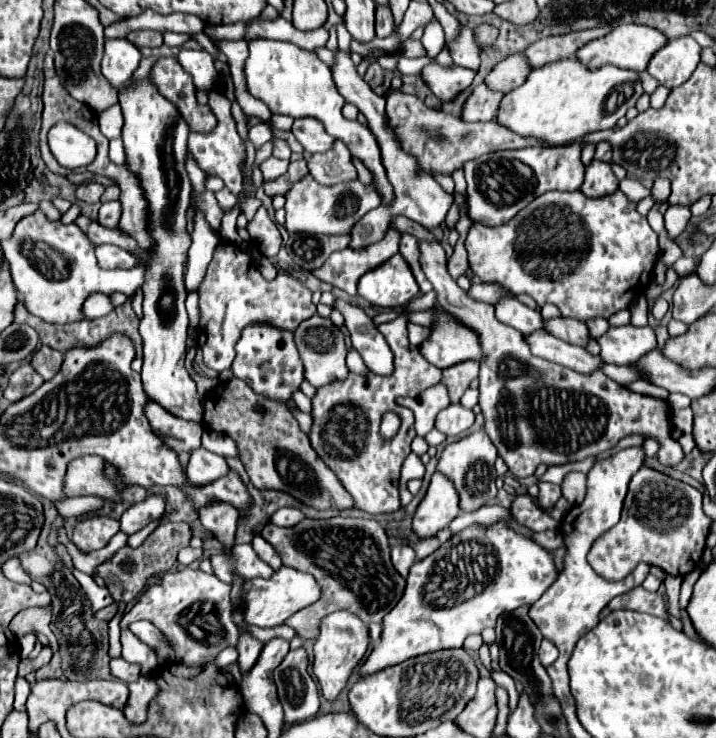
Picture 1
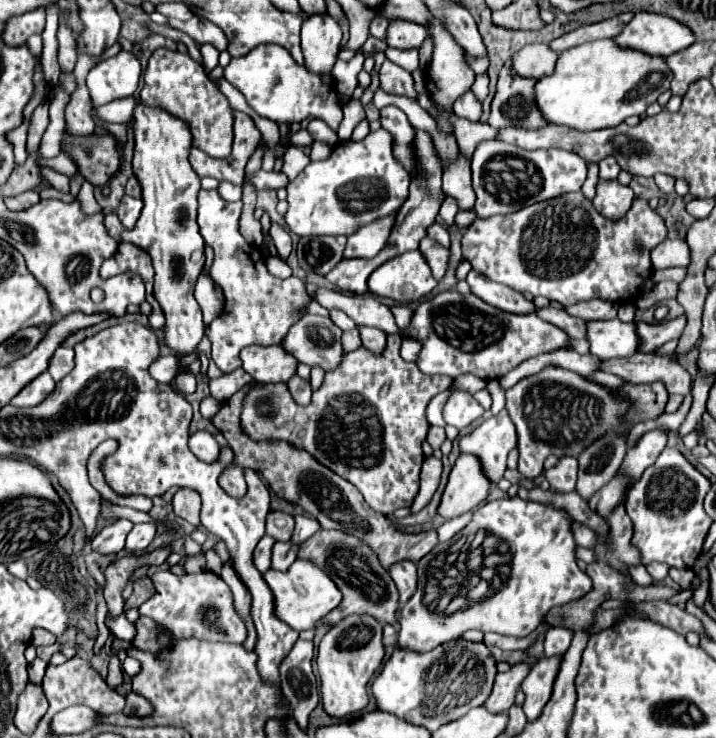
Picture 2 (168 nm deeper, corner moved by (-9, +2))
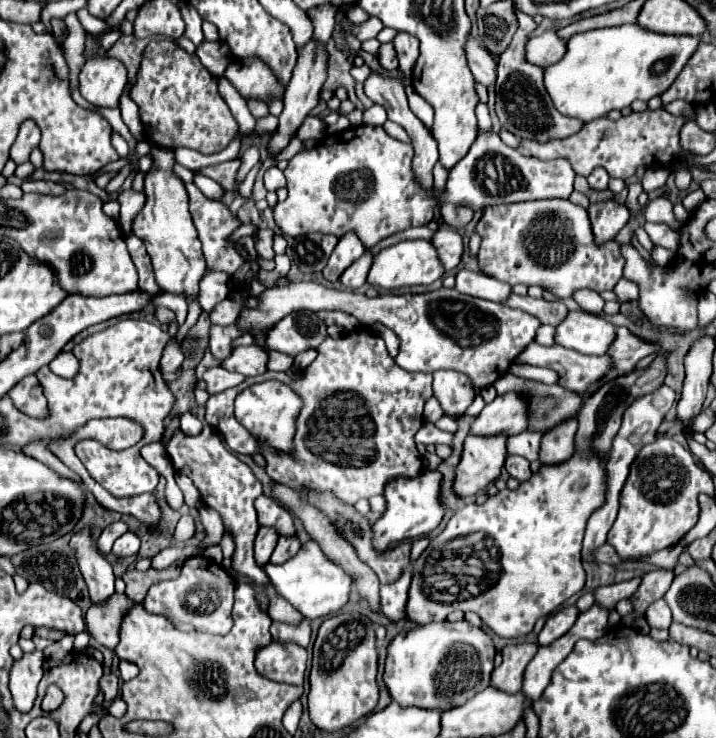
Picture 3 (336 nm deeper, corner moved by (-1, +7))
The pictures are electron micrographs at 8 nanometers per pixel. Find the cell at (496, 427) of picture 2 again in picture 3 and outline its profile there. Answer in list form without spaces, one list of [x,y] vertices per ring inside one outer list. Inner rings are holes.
[[[514,392],[496,396],[494,402],[486,404],[470,426],[472,436],[514,436],[526,430],[526,402]]]

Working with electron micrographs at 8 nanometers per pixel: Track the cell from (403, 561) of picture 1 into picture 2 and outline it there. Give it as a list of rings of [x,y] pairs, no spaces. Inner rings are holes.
[[[402,561],[390,567],[390,577],[394,579],[400,593],[400,607],[412,597],[416,591],[416,565],[412,561]]]

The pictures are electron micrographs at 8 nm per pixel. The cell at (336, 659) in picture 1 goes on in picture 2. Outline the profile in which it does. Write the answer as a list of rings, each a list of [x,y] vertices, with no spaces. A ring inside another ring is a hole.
[[[350,615],[336,623],[320,641],[318,647],[318,675],[320,675],[320,695],[324,711],[334,719],[348,719],[360,713],[370,697],[368,683],[382,665],[384,645],[382,645],[382,627],[370,615]]]

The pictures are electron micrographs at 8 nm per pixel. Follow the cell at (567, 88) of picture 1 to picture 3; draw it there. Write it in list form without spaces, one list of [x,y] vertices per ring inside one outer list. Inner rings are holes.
[[[622,24],[616,28],[602,28],[576,34],[566,44],[566,54],[560,62],[548,66],[544,70],[544,86],[552,98],[554,108],[570,118],[578,118],[582,122],[592,122],[596,118],[608,116],[610,110],[622,110],[630,106],[634,100],[650,100],[652,96],[660,96],[670,88],[670,82],[678,76],[690,54],[694,54],[694,46],[698,46],[700,38],[690,36],[666,36],[642,30],[638,24]]]

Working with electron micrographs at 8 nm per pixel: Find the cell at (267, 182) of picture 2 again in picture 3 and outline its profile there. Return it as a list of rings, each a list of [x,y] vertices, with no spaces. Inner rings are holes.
[[[230,160],[230,162],[218,164],[218,166],[208,166],[206,170],[202,170],[202,174],[216,180],[216,182],[220,182],[226,192],[228,190],[232,192],[238,186],[238,180],[236,180],[238,168],[240,168],[240,160]]]

